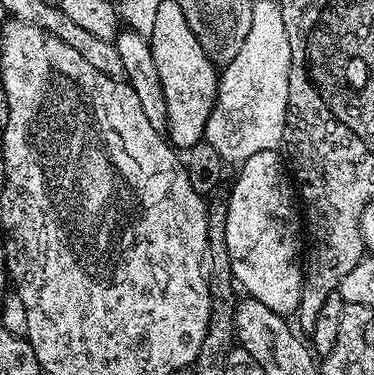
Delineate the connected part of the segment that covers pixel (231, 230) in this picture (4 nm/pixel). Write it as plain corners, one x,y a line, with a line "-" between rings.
277,151
260,152
240,164
238,181
230,192
230,201
224,204
226,241
232,274
241,291
243,288
247,297
259,300
268,310
289,317
297,313
302,297
304,268
298,265
298,251
302,236
304,240
304,224
299,209
293,208
296,196
287,165
278,155

